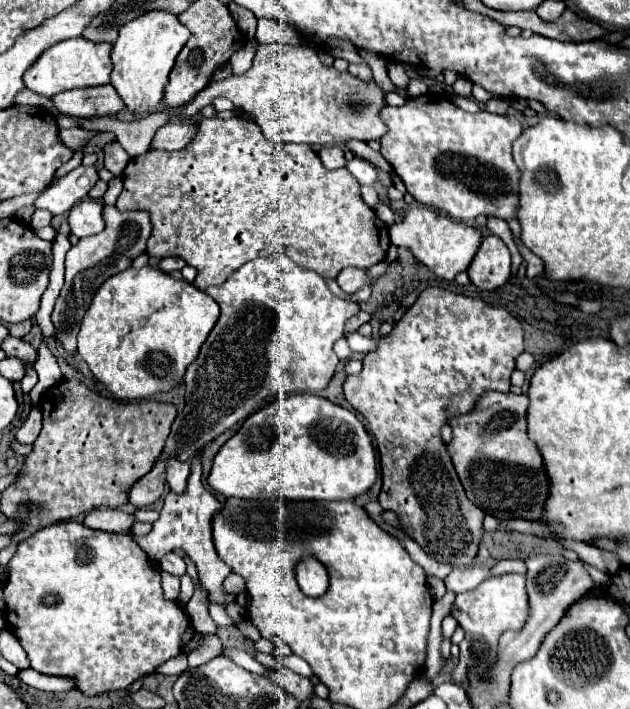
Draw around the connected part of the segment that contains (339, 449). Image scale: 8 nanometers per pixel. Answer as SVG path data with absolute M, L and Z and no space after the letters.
M292 395L274 401L254 415L232 435L212 461L208 483L226 497L240 499L314 499L314 501L350 501L366 493L376 481L374 447L362 421L348 409L330 403L318 395Z

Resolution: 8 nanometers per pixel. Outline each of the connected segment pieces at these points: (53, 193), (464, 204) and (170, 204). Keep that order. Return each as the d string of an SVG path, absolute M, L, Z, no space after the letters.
M76 167L66 177L58 179L50 189L46 189L34 203L34 209L48 209L52 215L66 213L74 203L88 195L96 185L98 171L94 167Z
M422 95L406 99L404 105L382 107L382 121L388 131L380 139L380 155L392 165L404 181L408 193L422 205L444 209L456 221L474 221L476 215L512 219L518 207L520 171L512 159L512 141L522 133L518 119L510 115L494 115L488 111L466 113L438 95Z
M246 117L200 119L198 135L184 151L150 149L130 159L122 181L124 191L116 207L120 211L142 209L152 215L154 229L148 239L148 255L156 259L180 255L198 271L194 285L200 291L222 285L238 267L256 257L284 253L300 267L316 271L324 279L334 279L348 265L372 267L384 261L390 247L386 223L364 203L360 185L346 167L330 171L310 145L274 143Z

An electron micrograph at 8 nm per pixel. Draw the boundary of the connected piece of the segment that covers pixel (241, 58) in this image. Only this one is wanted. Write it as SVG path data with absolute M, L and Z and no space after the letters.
M248 43L244 49L236 51L232 57L230 57L230 63L232 63L232 69L236 75L244 75L250 65L252 65L252 57L254 57L254 47L252 43Z

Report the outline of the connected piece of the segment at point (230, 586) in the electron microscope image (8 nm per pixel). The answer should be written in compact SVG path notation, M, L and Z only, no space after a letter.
M232 573L229 575L223 582L223 586L226 587L226 591L228 593L240 593L240 591L244 591L244 587L246 587L246 581L238 575L238 573Z

